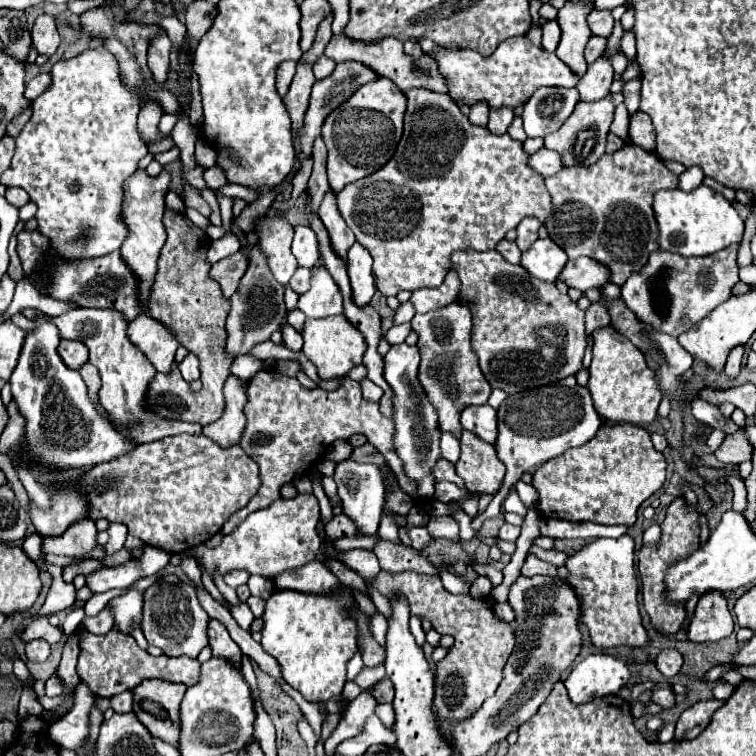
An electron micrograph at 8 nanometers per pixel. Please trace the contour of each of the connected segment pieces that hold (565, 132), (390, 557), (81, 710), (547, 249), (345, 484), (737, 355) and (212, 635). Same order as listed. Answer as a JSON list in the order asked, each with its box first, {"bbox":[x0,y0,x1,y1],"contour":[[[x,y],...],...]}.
[{"bbox":[544,96,614,168],"contour":[[[610,96],[600,100],[598,104],[582,104],[582,102],[578,102],[576,110],[562,124],[562,128],[544,138],[544,146],[548,150],[556,150],[562,156],[562,164],[566,168],[568,166],[592,166],[604,154],[606,136],[608,136],[608,128],[612,124],[612,116],[614,116],[614,104],[612,104]]]},{"bbox":[374,540,434,574],"contour":[[[380,540],[374,548],[374,554],[380,560],[380,568],[386,572],[422,572],[434,574],[434,566],[414,548],[406,548],[402,544],[392,544],[388,540]]]},{"bbox":[48,682,94,748],"contour":[[[80,682],[76,686],[76,704],[74,708],[60,720],[54,722],[48,728],[48,734],[62,746],[62,748],[78,748],[82,740],[86,740],[86,728],[88,728],[88,712],[90,704],[94,702],[92,692]]]},{"bbox":[520,238,568,282],"contour":[[[550,238],[536,240],[534,246],[524,250],[520,258],[522,268],[526,268],[532,276],[546,282],[554,282],[566,262],[568,262],[566,252],[562,252],[562,248],[558,248]]]},{"bbox":[334,462,382,536],"contour":[[[340,462],[336,464],[334,480],[338,484],[338,496],[342,500],[342,514],[356,524],[358,534],[364,534],[364,536],[376,534],[380,514],[382,514],[382,476],[378,472],[378,466]]]},{"bbox":[726,346,744,378],"contour":[[[736,346],[730,350],[728,360],[726,360],[726,374],[730,378],[736,378],[740,374],[740,366],[742,366],[742,356],[744,356],[744,346]]]},{"bbox":[208,620,242,668],"contour":[[[210,620],[210,624],[208,624],[208,638],[210,638],[212,654],[216,658],[222,658],[222,660],[234,664],[234,668],[242,666],[242,652],[238,648],[238,644],[234,644],[234,640],[230,638],[230,634],[226,632],[222,622]]]}]

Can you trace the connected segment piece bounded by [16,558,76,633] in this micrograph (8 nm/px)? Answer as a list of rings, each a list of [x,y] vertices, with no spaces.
[[[42,558],[36,560],[36,566],[38,566],[40,570],[48,570],[48,572],[52,574],[54,582],[52,582],[52,586],[50,586],[50,592],[48,592],[48,598],[46,598],[44,606],[36,612],[36,615],[32,619],[24,620],[16,629],[16,633],[22,632],[32,620],[38,616],[66,610],[70,608],[72,604],[74,604],[74,600],[76,600],[76,588],[74,588],[72,584],[66,584],[66,582],[62,580],[62,568],[50,566],[50,564],[46,566]]]

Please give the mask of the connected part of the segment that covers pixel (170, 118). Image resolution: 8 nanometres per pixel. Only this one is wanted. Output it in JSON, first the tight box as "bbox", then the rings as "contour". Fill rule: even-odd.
{"bbox":[158,114,178,138],"contour":[[[164,114],[162,118],[160,118],[160,122],[158,122],[158,132],[160,132],[160,136],[162,138],[168,138],[170,136],[170,130],[172,130],[172,126],[178,122],[178,118],[174,116],[174,114]]]}

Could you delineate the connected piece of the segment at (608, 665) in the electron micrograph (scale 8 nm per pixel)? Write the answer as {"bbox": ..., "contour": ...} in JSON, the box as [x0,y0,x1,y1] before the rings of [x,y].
{"bbox":[564,654,630,704],"contour":[[[590,654],[564,680],[572,704],[586,704],[600,696],[616,694],[626,686],[630,672],[612,654]]]}

